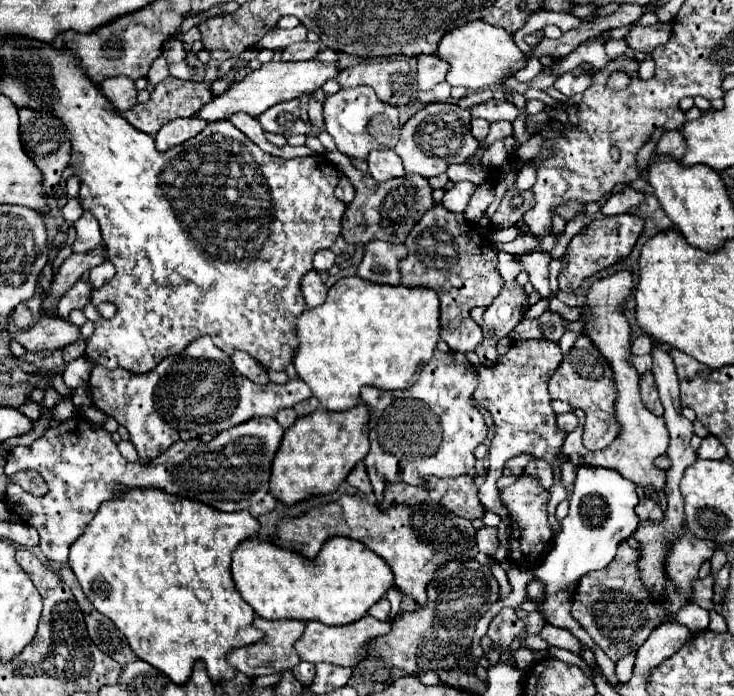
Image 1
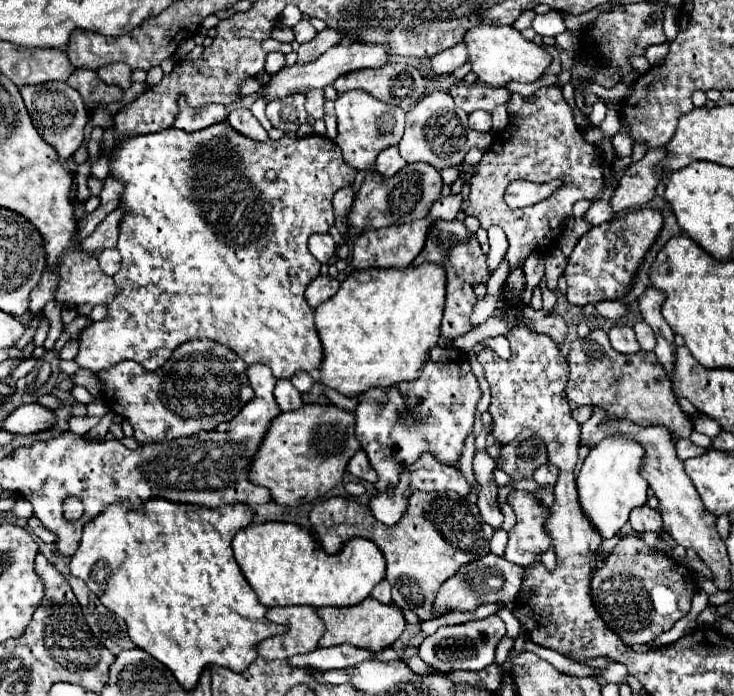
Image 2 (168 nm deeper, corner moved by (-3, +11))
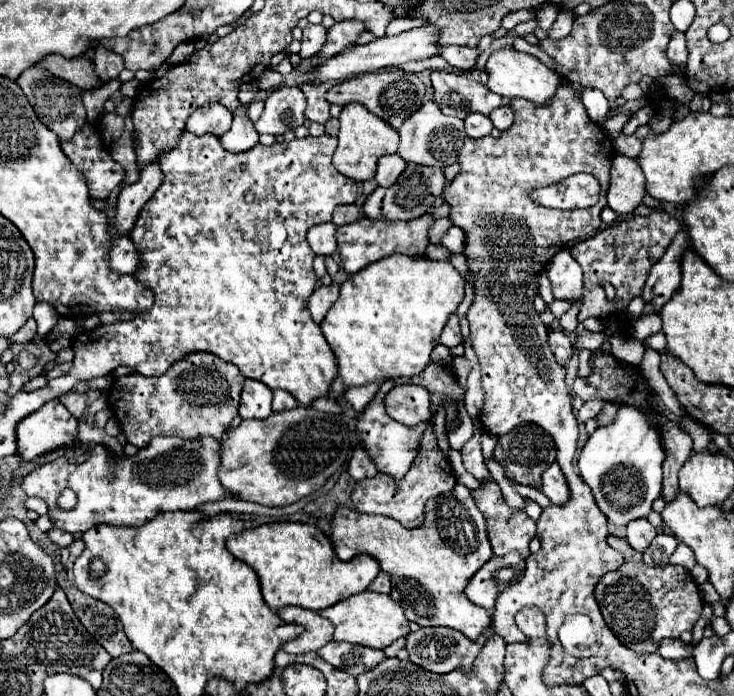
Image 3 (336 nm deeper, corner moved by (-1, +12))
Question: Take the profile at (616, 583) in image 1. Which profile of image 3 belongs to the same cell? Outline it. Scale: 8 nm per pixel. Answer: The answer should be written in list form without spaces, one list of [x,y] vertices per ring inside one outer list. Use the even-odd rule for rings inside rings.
[[[609,536],[607,542],[625,558],[621,568],[601,576],[595,586],[595,598],[613,634],[635,652],[655,652],[659,640],[679,638],[681,632],[693,630],[701,614],[703,600],[691,574],[683,566],[647,566],[641,560],[641,554],[629,548],[623,538]]]

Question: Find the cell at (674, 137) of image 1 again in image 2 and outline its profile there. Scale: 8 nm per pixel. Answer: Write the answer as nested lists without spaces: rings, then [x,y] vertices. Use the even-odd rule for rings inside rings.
[[[659,147],[655,151],[647,151],[647,155],[641,161],[631,163],[625,169],[625,173],[619,181],[619,187],[611,199],[611,207],[615,213],[623,213],[625,209],[641,207],[655,197],[655,187],[663,175],[655,173],[653,169],[657,167],[657,163],[663,157],[665,157],[665,149]]]

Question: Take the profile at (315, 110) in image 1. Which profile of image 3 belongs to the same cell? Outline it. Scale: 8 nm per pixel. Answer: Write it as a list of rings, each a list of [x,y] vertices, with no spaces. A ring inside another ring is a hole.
[[[323,82],[323,84],[303,84],[301,90],[307,96],[307,110],[305,110],[305,118],[309,118],[311,122],[319,122],[325,124],[329,118],[329,104],[325,100],[325,94],[331,86],[335,86],[337,82]]]

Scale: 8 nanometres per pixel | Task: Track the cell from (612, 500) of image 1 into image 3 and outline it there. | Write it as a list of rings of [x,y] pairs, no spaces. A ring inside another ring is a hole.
[[[623,404],[619,408],[613,424],[601,426],[589,436],[587,444],[583,446],[583,450],[579,454],[579,472],[581,472],[581,478],[589,484],[591,492],[595,496],[595,502],[597,502],[599,510],[607,516],[609,524],[625,526],[629,520],[643,518],[649,514],[653,500],[661,494],[661,480],[663,480],[661,478],[661,462],[663,462],[663,458],[665,458],[665,452],[661,448],[657,430],[649,424],[643,410],[639,410],[635,406]]]

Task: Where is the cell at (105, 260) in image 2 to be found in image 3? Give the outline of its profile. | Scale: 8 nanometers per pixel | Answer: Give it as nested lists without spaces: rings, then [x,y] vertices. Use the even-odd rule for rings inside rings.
[[[119,236],[113,240],[109,250],[109,268],[117,274],[131,274],[137,270],[137,250],[129,236]]]

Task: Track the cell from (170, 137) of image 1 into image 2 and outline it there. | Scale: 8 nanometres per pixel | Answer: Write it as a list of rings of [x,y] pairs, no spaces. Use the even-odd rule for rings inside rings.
[[[179,101],[181,105],[181,113],[175,121],[175,127],[177,129],[183,129],[187,133],[193,133],[193,131],[201,131],[205,127],[211,127],[215,123],[221,123],[221,121],[227,121],[227,109],[223,105],[207,105],[207,107],[201,107],[201,109],[191,109],[187,105],[187,101]]]

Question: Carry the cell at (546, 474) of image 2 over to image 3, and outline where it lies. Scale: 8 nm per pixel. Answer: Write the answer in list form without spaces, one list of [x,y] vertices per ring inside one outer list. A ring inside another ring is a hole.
[[[553,462],[541,476],[541,490],[553,504],[565,504],[569,500],[569,488],[561,468]]]

